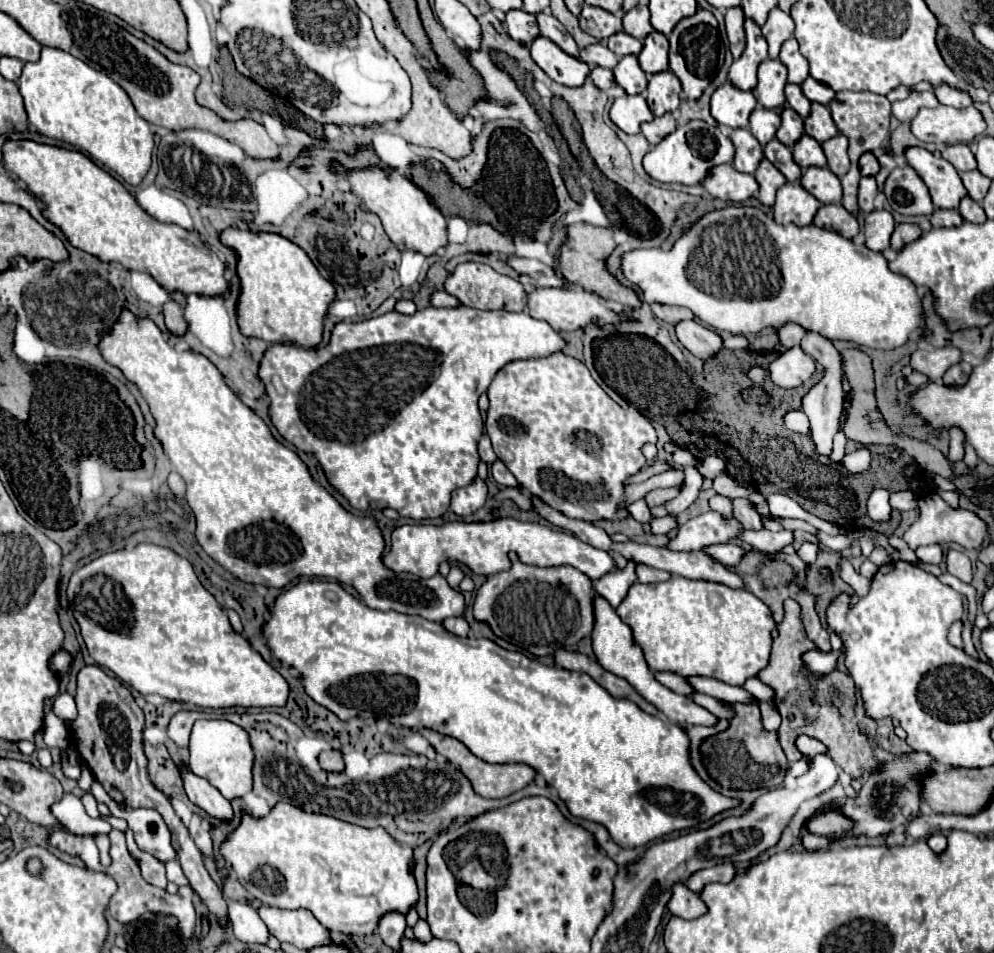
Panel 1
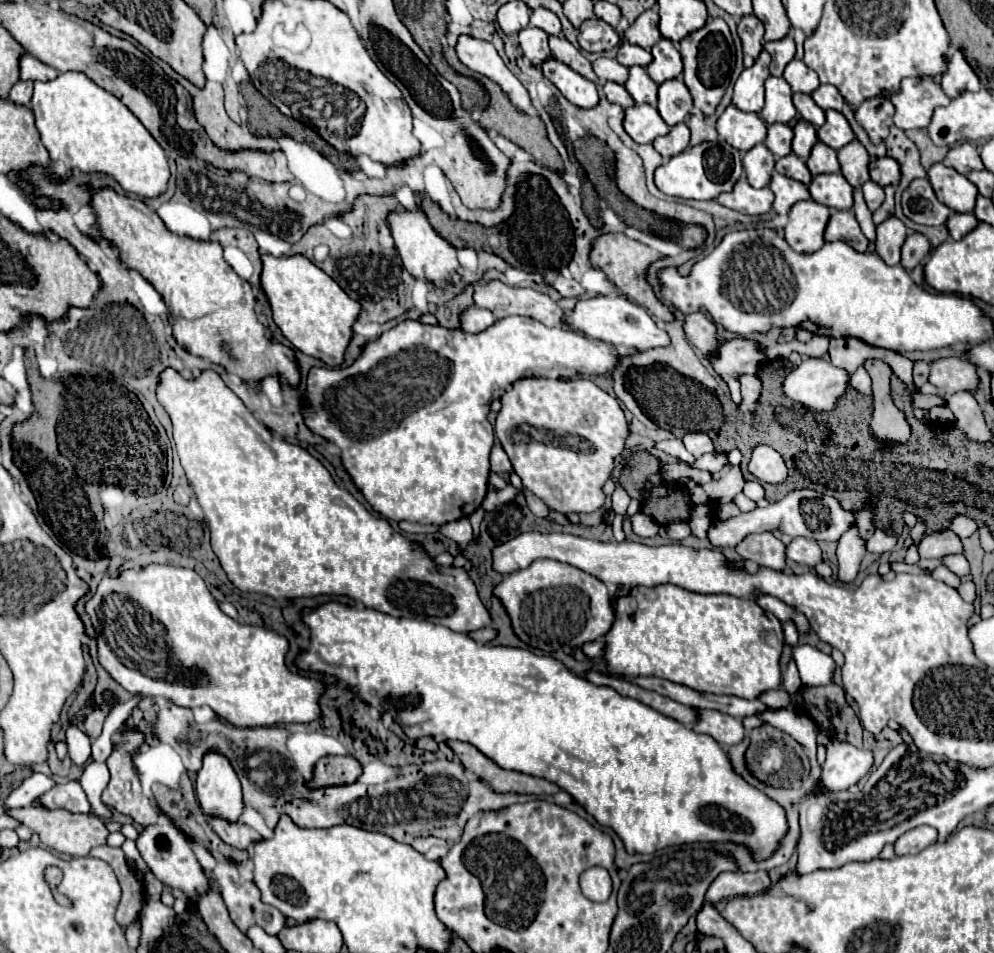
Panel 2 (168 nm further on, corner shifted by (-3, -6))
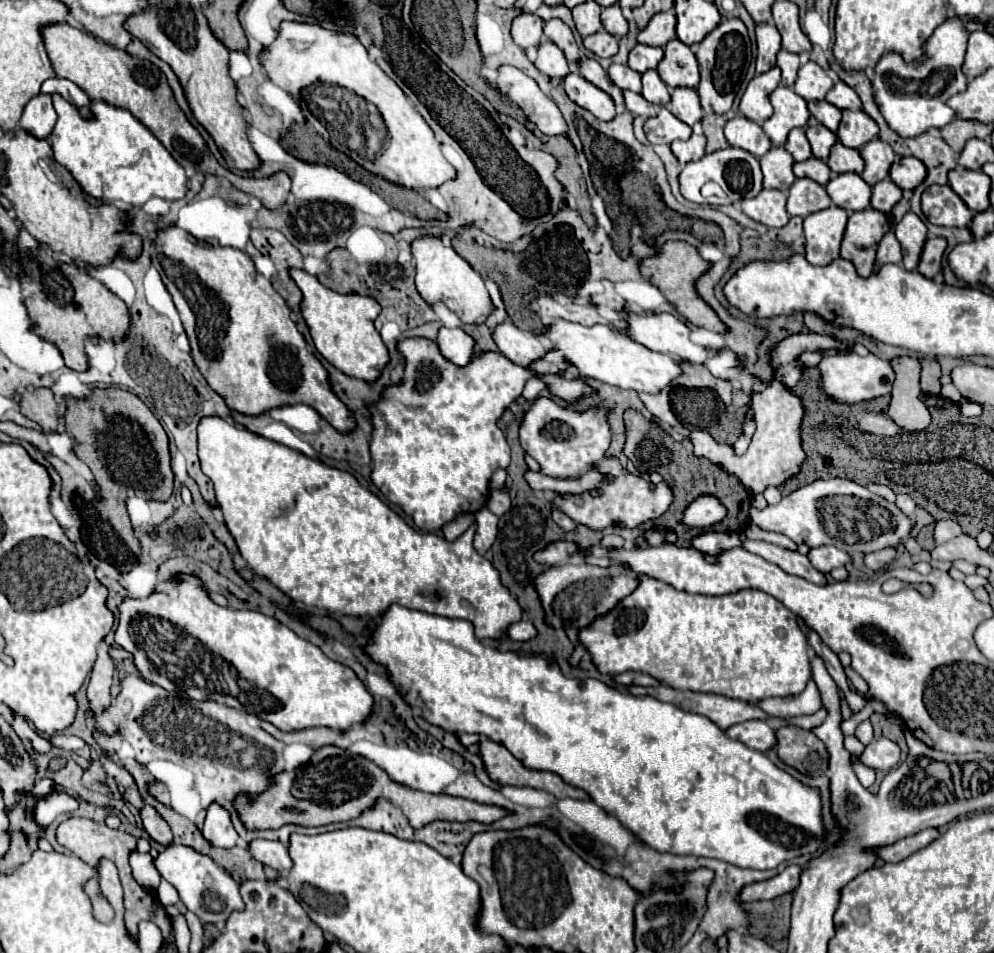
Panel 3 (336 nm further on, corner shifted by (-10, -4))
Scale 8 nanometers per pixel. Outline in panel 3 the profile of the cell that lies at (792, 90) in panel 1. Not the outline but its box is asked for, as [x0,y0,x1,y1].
[807,100,841,132]

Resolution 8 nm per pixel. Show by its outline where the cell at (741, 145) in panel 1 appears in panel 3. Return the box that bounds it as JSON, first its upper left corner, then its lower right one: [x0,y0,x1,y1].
[759,146,795,190]

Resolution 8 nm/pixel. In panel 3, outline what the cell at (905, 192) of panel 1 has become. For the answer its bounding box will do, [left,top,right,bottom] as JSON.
[921,184,973,226]

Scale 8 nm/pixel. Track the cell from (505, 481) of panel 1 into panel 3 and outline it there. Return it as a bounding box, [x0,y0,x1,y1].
[551,506,575,532]

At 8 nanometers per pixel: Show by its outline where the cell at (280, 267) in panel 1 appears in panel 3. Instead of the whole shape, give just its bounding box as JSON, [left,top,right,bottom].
[289,268,389,382]

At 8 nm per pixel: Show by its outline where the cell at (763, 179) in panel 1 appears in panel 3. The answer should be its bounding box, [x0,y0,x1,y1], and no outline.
[787,178,833,218]

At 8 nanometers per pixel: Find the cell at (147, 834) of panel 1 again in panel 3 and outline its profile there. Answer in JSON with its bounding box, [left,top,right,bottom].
[153,844,243,922]

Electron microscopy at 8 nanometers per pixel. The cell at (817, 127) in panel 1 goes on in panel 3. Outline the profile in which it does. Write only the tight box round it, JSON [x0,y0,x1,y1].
[835,110,879,150]

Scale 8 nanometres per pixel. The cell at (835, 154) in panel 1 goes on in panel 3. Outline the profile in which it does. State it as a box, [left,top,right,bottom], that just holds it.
[859,138,895,186]

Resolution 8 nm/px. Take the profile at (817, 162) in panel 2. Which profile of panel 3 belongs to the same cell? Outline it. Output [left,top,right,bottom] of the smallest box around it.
[825,142,863,174]

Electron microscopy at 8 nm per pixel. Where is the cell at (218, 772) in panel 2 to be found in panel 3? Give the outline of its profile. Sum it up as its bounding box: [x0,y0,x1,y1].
[203,802,239,848]

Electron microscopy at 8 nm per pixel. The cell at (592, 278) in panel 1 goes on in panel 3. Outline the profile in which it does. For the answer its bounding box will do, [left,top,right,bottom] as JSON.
[639,240,725,332]

